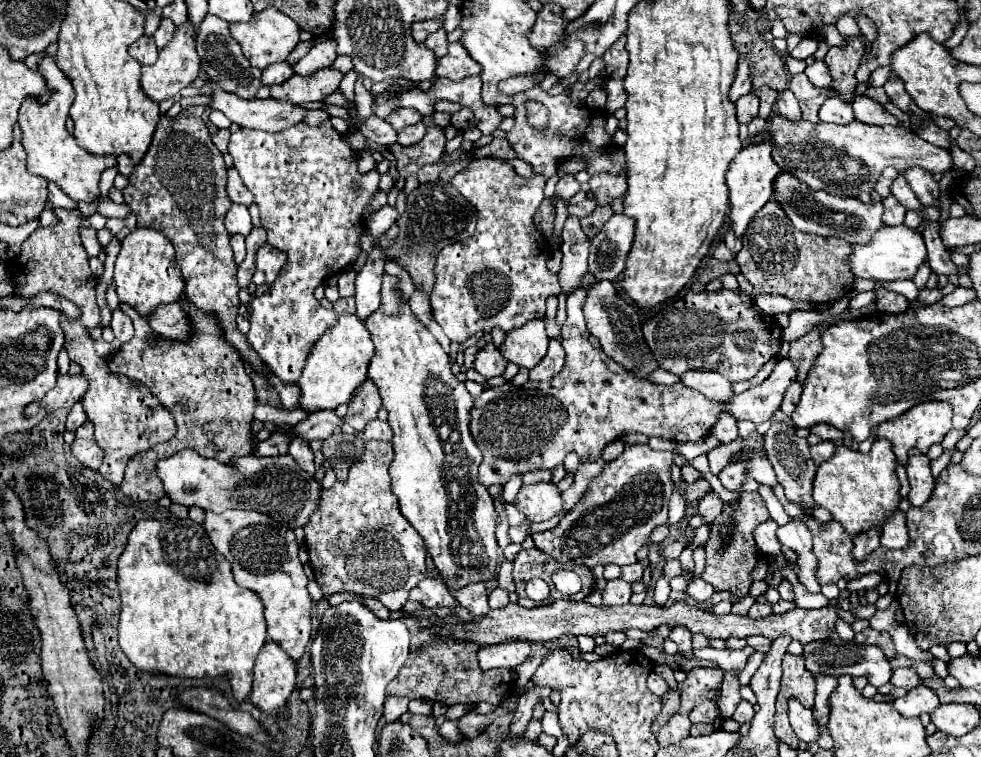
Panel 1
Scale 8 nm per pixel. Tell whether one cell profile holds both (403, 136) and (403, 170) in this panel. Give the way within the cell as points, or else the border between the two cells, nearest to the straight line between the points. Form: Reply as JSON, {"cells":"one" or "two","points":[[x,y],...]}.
{"cells":"two","points":[[397,142],[400,145],[403,145],[404,147],[409,147],[410,145],[419,143],[424,138],[424,135],[426,135],[427,127]]}

